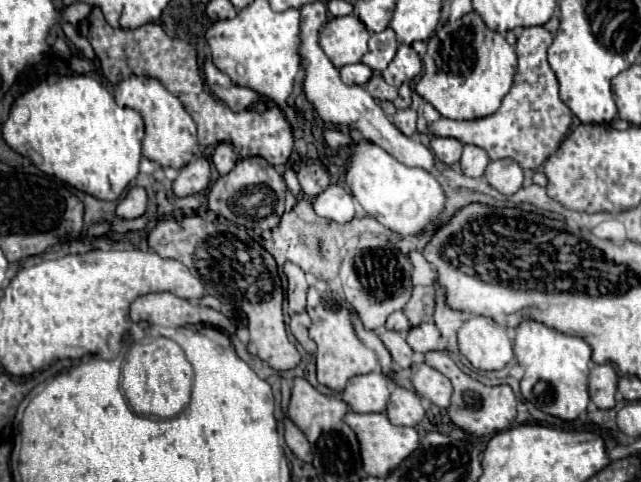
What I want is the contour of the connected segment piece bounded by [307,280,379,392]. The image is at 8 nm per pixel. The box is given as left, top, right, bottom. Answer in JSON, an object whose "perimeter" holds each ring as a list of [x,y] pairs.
{"perimeter":[[[323,280],[315,282],[313,286],[309,286],[309,292],[307,292],[307,312],[311,316],[309,336],[317,344],[315,358],[317,358],[317,378],[321,384],[325,384],[335,392],[341,392],[351,376],[377,370],[377,364],[379,364],[377,356],[371,348],[367,348],[359,340],[355,326],[351,322],[349,306],[341,292],[337,292]]]}

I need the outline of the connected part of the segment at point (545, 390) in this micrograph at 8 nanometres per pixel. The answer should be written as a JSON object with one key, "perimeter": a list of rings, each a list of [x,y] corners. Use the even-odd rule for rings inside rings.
{"perimeter":[[[531,318],[521,320],[515,332],[515,356],[519,366],[525,370],[521,380],[523,398],[551,416],[561,420],[575,420],[589,404],[587,376],[591,346],[583,338],[561,334],[559,330]]]}

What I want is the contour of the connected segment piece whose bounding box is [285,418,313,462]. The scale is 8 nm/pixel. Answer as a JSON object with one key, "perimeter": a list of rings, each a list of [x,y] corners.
{"perimeter":[[[285,418],[285,442],[287,442],[287,446],[291,448],[291,452],[293,452],[297,458],[301,458],[303,462],[311,462],[311,460],[313,460],[309,440],[305,438],[305,434],[303,434],[289,418]]]}

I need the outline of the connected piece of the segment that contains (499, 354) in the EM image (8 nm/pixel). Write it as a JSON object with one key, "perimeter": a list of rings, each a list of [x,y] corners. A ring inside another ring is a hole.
{"perimeter":[[[471,316],[461,326],[459,350],[479,370],[501,370],[513,360],[507,330],[487,316]]]}

